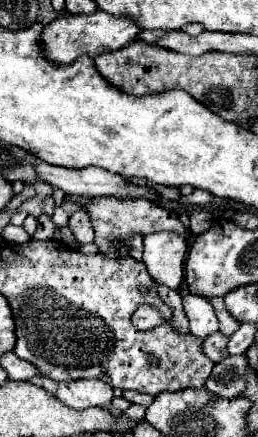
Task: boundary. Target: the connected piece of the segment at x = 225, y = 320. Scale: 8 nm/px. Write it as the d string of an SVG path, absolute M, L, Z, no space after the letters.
M210 300L212 302L212 306L214 306L214 310L216 310L216 316L218 316L218 320L220 320L220 332L222 334L226 334L226 336L230 336L230 334L234 334L238 328L240 328L240 322L236 322L228 312L226 312L226 306L224 306L224 300Z

